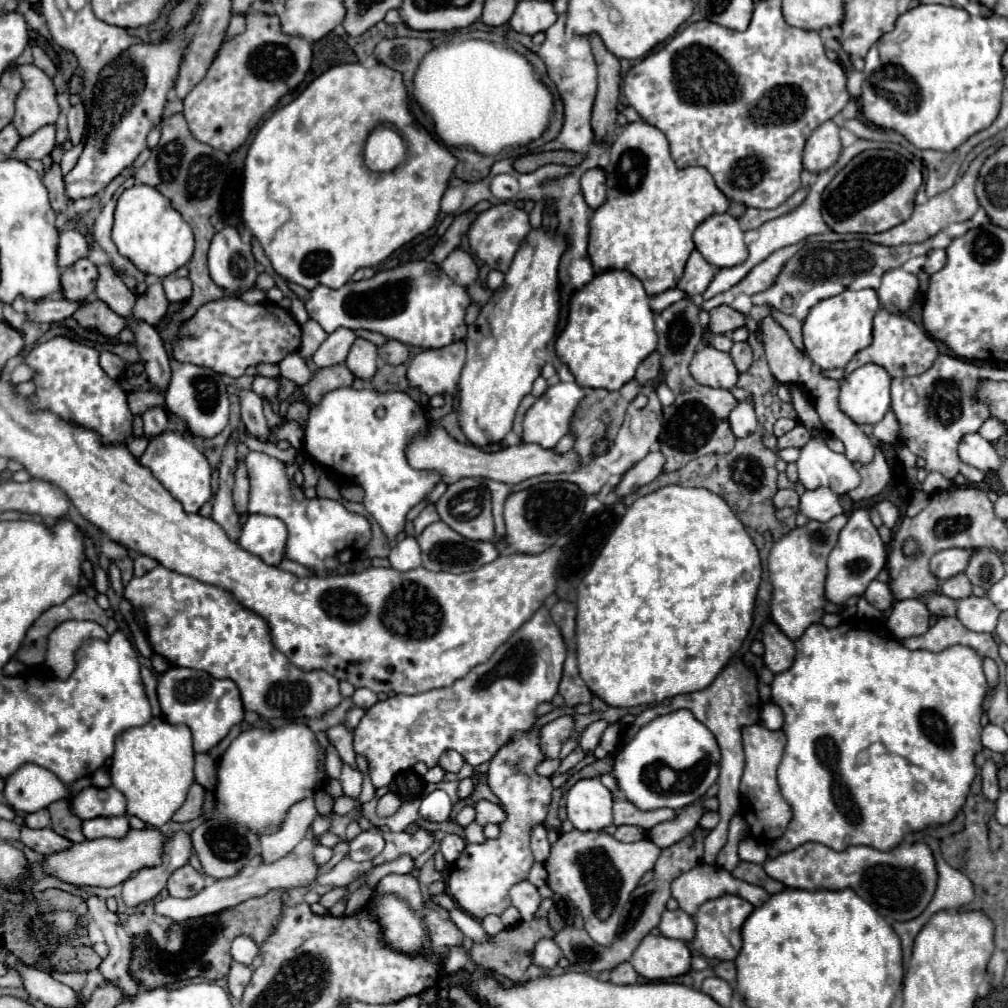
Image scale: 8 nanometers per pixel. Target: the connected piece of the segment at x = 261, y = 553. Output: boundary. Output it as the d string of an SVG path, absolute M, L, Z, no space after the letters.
M250 515L242 527L238 545L260 557L268 565L278 565L284 557L286 525L278 517Z

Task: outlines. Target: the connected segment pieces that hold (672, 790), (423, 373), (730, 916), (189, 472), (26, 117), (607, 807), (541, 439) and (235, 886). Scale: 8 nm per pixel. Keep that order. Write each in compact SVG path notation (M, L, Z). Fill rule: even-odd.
M680 709L656 717L628 741L614 759L618 787L638 809L652 811L660 807L684 807L700 801L718 777L720 749L714 735L690 711Z
M462 341L440 349L426 349L418 353L408 365L408 383L412 389L418 389L432 395L454 395L458 389L460 371L466 363L466 347Z
M722 895L718 899L706 901L698 913L694 915L696 921L696 937L692 941L692 947L702 953L708 959L720 959L720 961L732 961L740 953L742 939L740 939L740 929L748 915L752 913L752 905L736 895Z
M164 431L148 439L148 447L140 457L140 463L152 471L152 475L164 485L170 495L182 503L186 513L198 513L198 509L210 501L212 487L210 487L210 473L212 467L206 461L204 453L184 435L176 431Z
M30 63L20 65L18 71L24 79L24 89L16 99L16 115L12 125L18 129L20 137L28 137L48 123L56 125L60 107L56 101L54 83L42 69Z
M580 779L566 795L568 819L578 831L600 831L612 823L614 795L600 779Z
M556 383L546 389L542 397L536 399L536 403L526 411L522 419L522 443L536 443L544 449L552 449L566 433L568 433L568 423L570 417L574 415L574 409L578 401L584 397L584 391L576 383Z
M284 857L276 863L270 863L270 865L260 865L256 869L256 873L252 877L242 877L242 875L236 875L236 877L230 877L230 879L220 879L220 881L212 881L216 885L210 885L206 887L202 893L196 893L194 897L190 899L184 899L182 901L182 911L186 911L186 917L192 919L192 917L200 917L200 915L212 915L216 911L224 911L228 907L236 907L236 903L244 903L252 897L260 897L260 895L266 895L270 889L292 889L292 887L304 887L308 883L312 883L316 879L316 865L312 861L312 857L302 857L302 859L290 859L290 857ZM206 891L208 891L208 897L210 897L210 891L212 891L212 901L208 899L206 903Z

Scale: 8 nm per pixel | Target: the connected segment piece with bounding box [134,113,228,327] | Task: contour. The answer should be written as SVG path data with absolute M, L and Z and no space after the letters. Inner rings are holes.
M176 113L172 117L166 117L162 121L162 137L160 143L152 149L150 159L138 167L134 171L134 179L136 183L142 185L150 185L154 189L158 189L164 197L170 199L172 207L184 217L184 221L192 227L194 237L196 237L196 249L192 259L188 261L186 269L188 269L188 279L192 281L192 297L188 301L186 307L178 309L172 319L168 321L168 327L178 327L184 321L188 321L196 309L208 301L216 301L216 299L224 299L224 289L216 287L208 275L208 245L210 239L214 235L214 227L210 223L210 217L216 213L218 203L220 203L220 193L224 189L226 183L226 169L228 169L228 155L224 151L218 151L210 145L204 145L200 141L196 141L190 135L190 129L186 125L186 119L182 113Z

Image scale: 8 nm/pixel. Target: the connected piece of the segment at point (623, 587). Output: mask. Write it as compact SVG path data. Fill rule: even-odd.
M666 485L654 493L638 497L624 513L616 529L612 531L610 539L606 541L604 549L600 551L596 563L582 579L578 587L578 615L576 615L576 649L578 649L578 671L580 677L586 681L590 691L598 695L612 707L638 707L638 705L652 705L662 703L664 699L702 691L716 679L716 675L728 665L732 655L744 643L750 625L752 625L752 611L756 601L756 591L762 577L762 565L758 557L758 549L750 535L746 533L740 519L728 507L728 503L708 491L708 489L694 489L694 487L680 487L680 485Z

